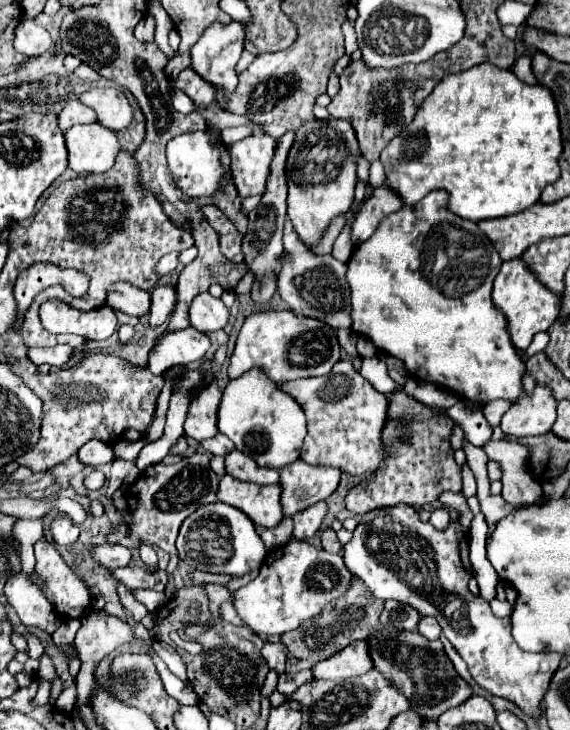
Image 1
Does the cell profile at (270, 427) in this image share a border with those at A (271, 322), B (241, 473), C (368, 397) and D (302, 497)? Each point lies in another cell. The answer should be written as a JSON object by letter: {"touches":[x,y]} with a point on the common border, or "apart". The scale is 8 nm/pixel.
{"A":{"touches":[262,370]},"B":{"touches":[246,454]},"C":{"touches":[302,410]},"D":{"touches":[290,463]}}

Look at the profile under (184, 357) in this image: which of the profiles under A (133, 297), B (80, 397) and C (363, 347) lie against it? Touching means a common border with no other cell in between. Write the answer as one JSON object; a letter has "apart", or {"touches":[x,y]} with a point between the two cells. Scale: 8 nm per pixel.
{"A":"apart","B":{"touches":[153,372]},"C":"apart"}

